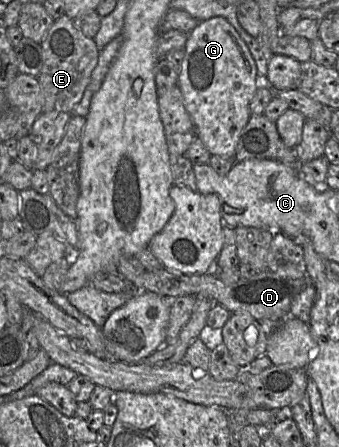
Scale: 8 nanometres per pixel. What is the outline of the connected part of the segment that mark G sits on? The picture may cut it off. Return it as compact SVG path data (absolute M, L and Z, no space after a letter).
M224 17L201 21L188 34L178 86L197 137L211 155L234 159L241 131L247 124L250 103L260 78L255 61L235 28Z

